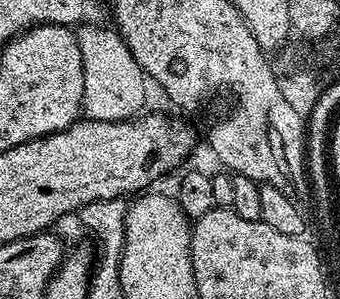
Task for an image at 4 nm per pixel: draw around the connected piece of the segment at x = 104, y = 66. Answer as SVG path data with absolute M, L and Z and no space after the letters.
M81 24L75 30L79 54L83 56L83 114L90 122L127 122L146 109L147 75L116 29L105 28L101 24Z

